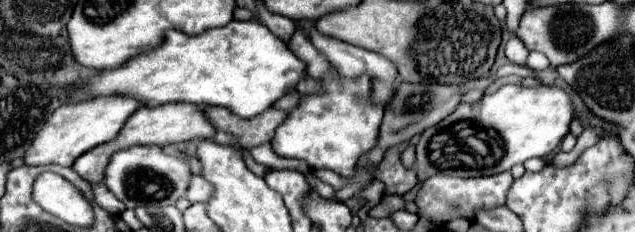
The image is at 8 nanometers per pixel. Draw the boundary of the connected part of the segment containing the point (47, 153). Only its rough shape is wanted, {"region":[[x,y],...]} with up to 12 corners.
{"region":[[132,96],[66,102],[38,130],[28,166],[72,166],[118,136]]}

